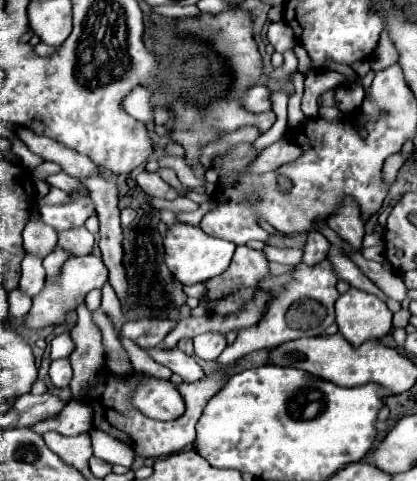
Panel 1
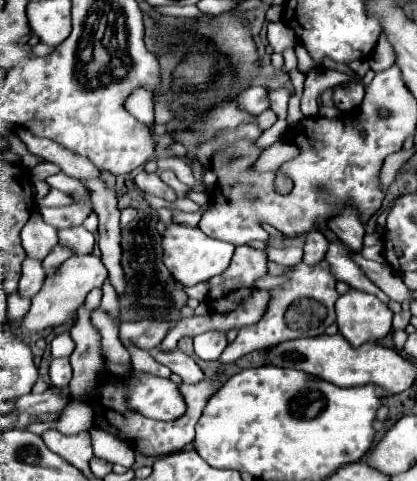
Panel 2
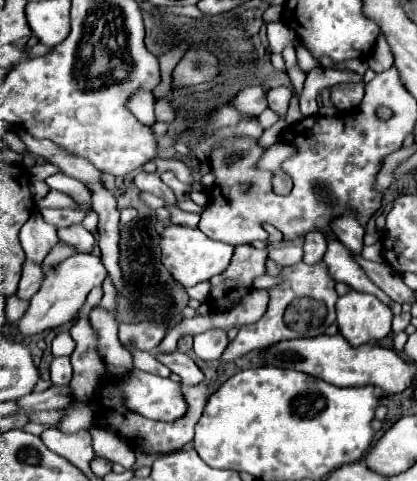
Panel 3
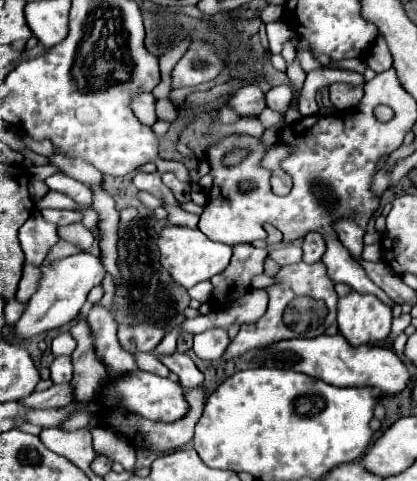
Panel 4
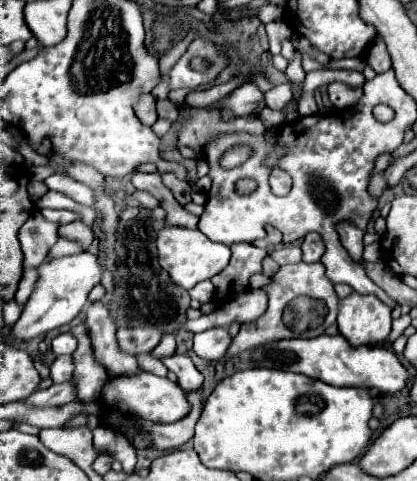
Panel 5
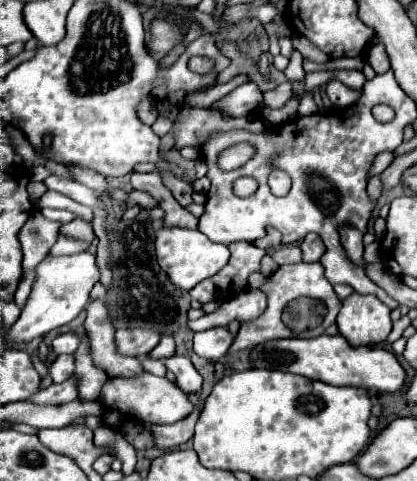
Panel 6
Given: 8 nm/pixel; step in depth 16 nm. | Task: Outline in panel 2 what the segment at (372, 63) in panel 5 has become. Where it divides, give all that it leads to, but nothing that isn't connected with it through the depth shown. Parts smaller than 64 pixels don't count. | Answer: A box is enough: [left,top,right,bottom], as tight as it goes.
[368,32,396,72]

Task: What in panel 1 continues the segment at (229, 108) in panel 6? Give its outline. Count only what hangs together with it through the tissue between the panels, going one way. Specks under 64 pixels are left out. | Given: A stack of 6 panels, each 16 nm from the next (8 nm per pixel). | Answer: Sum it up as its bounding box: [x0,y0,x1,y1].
[244,84,272,112]

